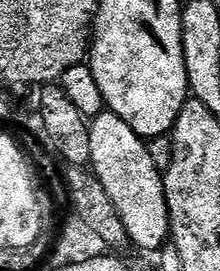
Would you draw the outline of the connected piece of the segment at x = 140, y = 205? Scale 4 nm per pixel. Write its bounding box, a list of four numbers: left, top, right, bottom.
[89,109,172,252]

